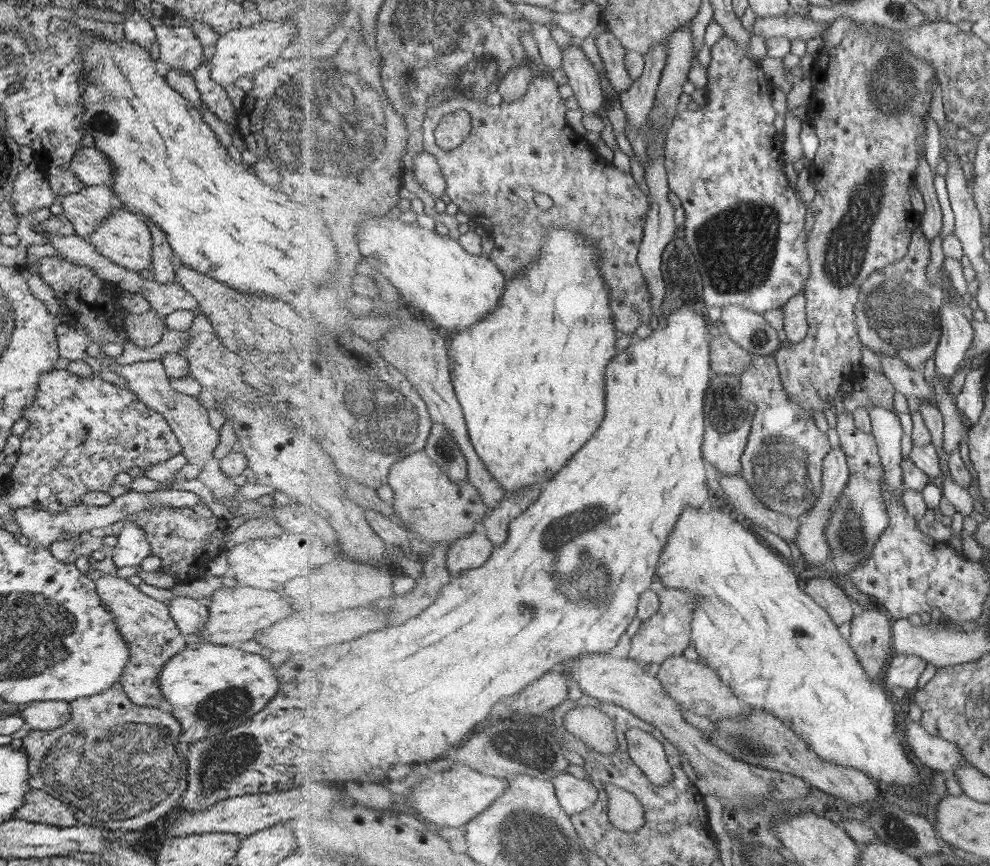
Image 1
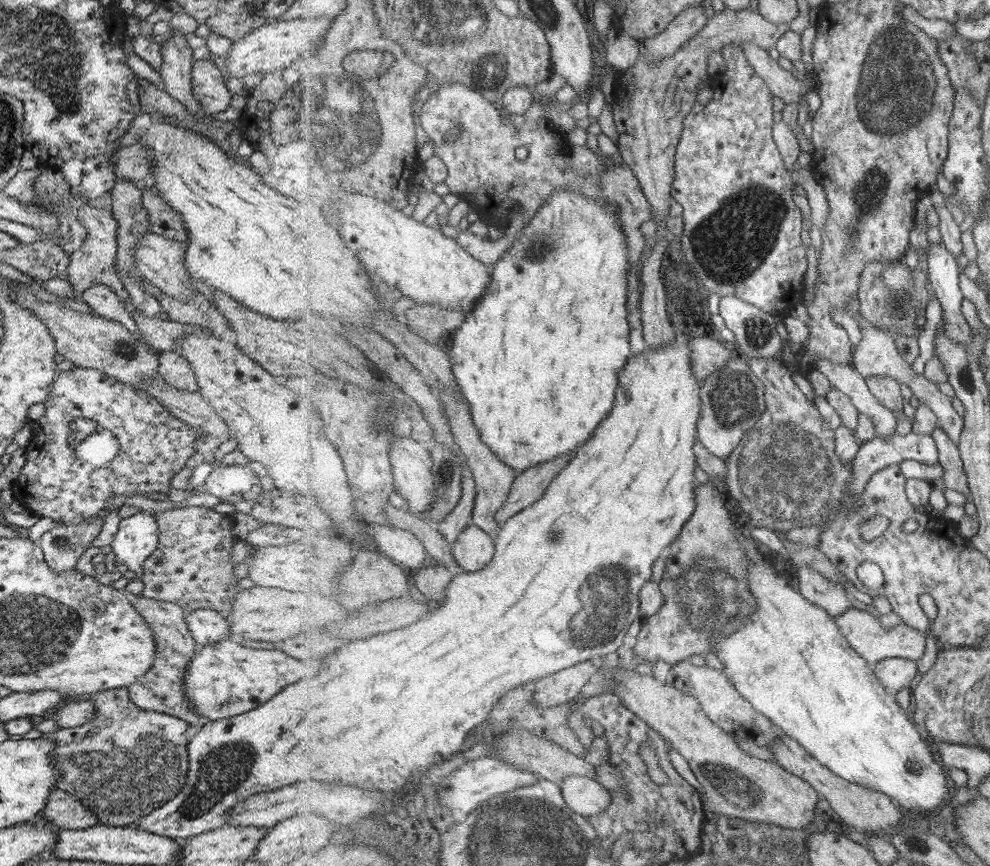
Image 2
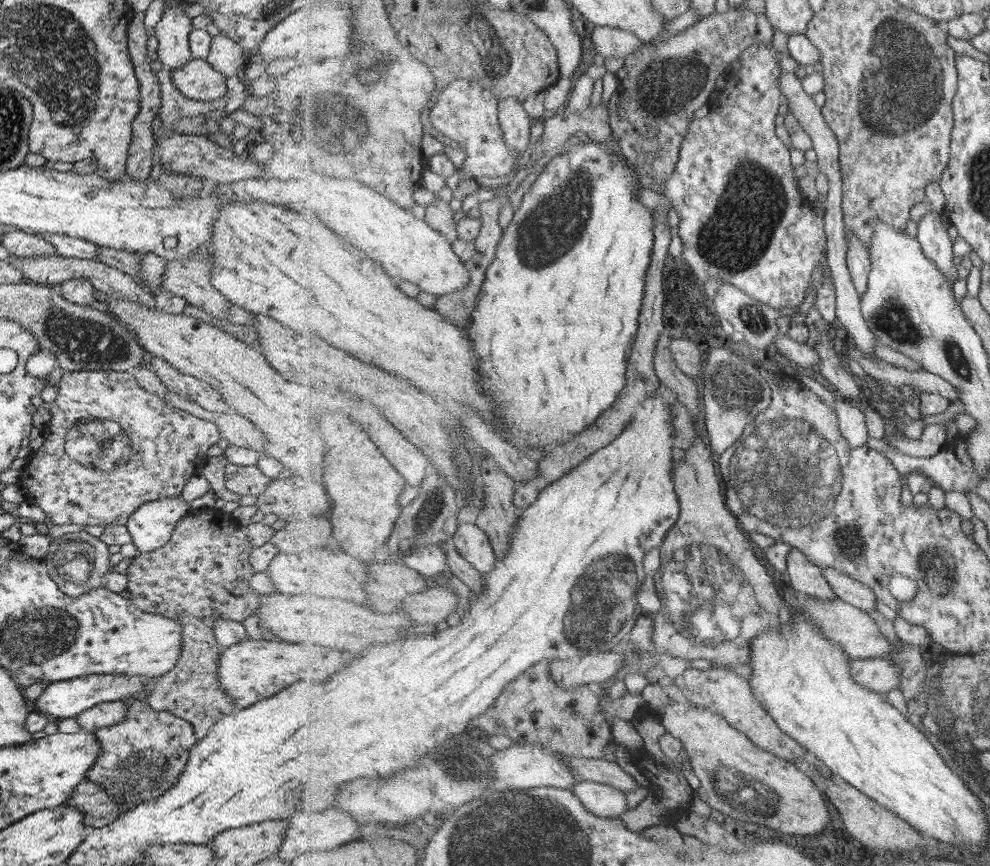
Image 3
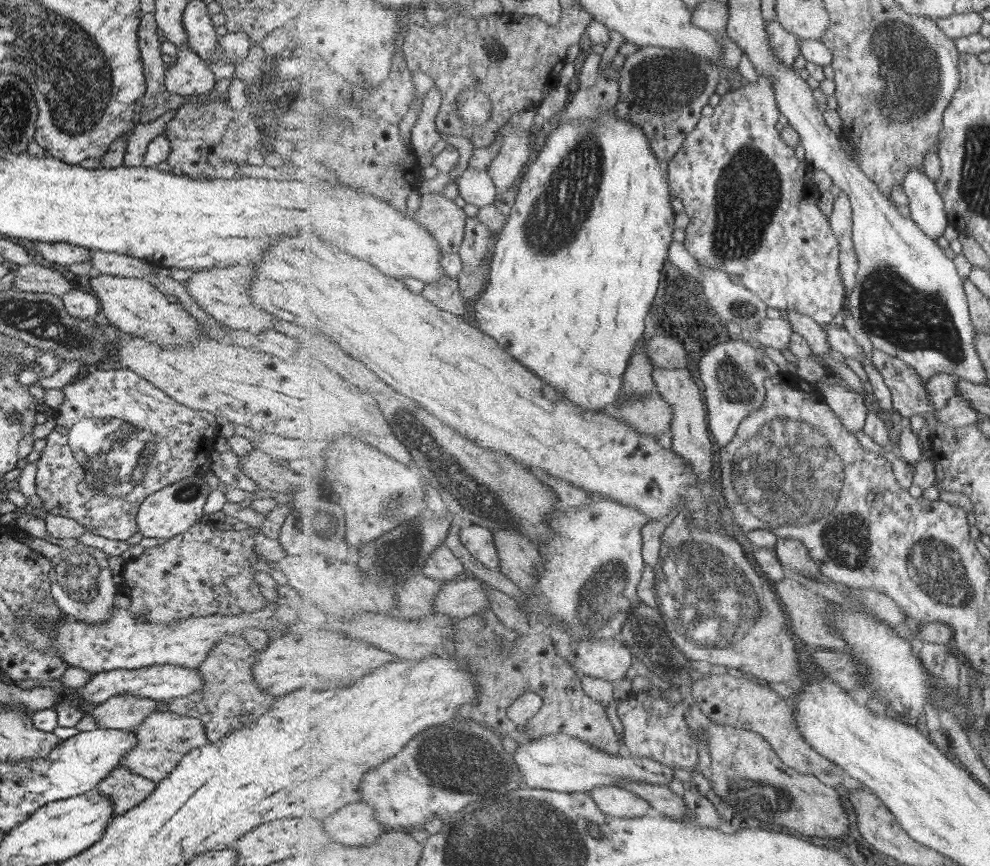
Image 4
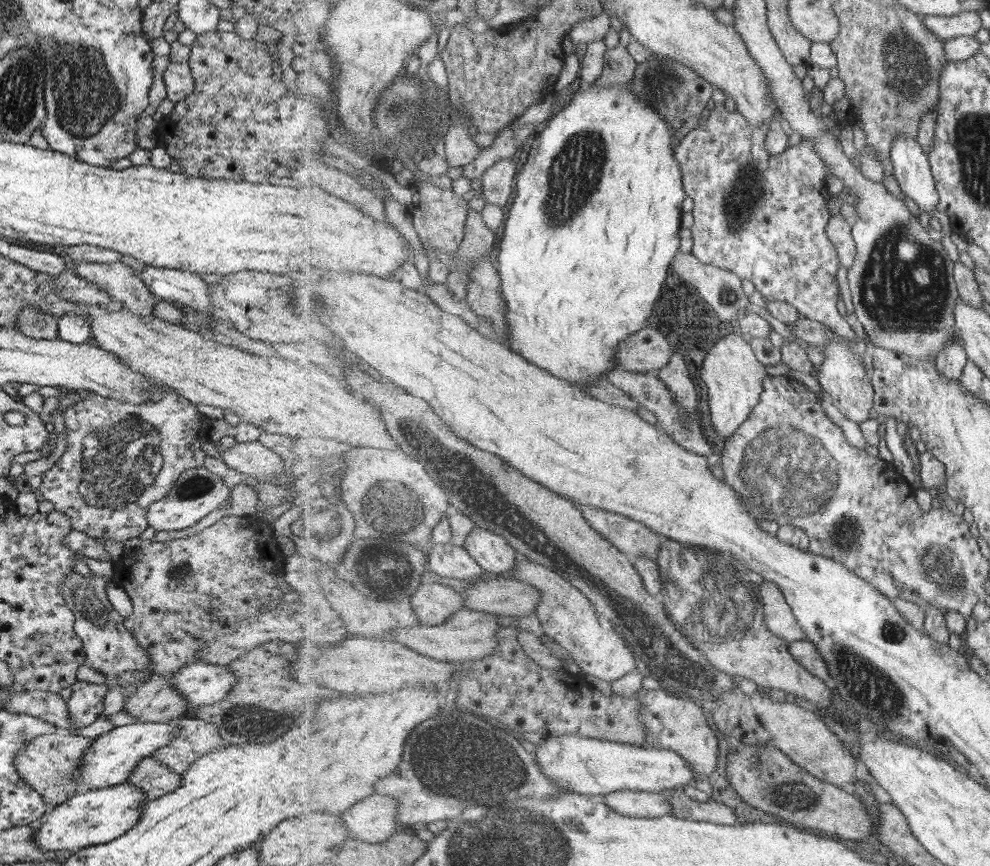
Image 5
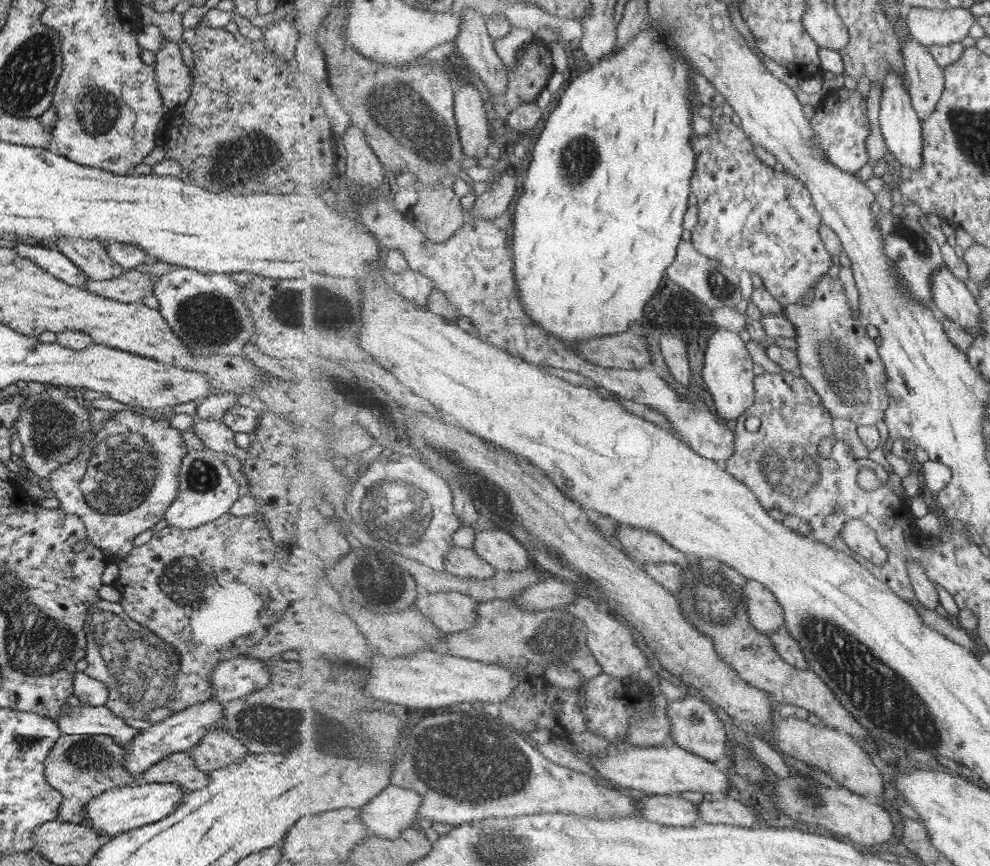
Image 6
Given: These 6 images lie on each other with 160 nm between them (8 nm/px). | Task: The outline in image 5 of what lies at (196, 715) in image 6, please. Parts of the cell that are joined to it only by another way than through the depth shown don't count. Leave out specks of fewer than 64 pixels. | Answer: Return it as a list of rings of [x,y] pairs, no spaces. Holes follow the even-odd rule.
[[[143,722],[114,727],[94,738],[87,747],[77,763],[74,781],[78,782],[78,788],[82,792],[123,783],[141,759],[149,757],[155,750],[163,749],[176,737],[177,731],[179,728],[172,722]]]

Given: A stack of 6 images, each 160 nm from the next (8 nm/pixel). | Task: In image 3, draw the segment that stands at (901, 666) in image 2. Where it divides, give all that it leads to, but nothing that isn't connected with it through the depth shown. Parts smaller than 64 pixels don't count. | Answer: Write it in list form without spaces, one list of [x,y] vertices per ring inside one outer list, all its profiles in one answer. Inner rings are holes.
[[[852,659],[853,675],[859,685],[881,694],[897,689],[901,682],[901,668],[887,659]]]

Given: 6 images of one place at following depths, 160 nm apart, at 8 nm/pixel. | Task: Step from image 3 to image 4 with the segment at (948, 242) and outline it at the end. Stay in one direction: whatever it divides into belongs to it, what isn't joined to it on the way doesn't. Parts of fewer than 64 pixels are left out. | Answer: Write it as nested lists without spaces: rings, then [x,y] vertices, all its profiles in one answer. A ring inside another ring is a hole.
[[[915,167],[907,173],[902,188],[908,196],[911,218],[936,242],[950,225],[945,202],[937,190],[936,182],[924,168]]]

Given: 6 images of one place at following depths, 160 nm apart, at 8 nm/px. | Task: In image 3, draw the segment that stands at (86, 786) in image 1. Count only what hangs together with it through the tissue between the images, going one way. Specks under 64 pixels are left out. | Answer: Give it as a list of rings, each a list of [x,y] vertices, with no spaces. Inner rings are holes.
[[[137,697],[125,700],[123,703],[127,706],[127,713],[125,713],[123,721],[115,723],[113,726],[88,732],[95,735],[100,742],[101,754],[97,755],[93,766],[87,769],[86,778],[83,778],[83,780],[103,785],[105,793],[110,797],[117,798],[122,812],[132,809],[140,802],[158,797],[175,783],[178,774],[185,768],[189,748],[197,741],[191,726],[185,720],[167,712],[151,710],[144,700]]]

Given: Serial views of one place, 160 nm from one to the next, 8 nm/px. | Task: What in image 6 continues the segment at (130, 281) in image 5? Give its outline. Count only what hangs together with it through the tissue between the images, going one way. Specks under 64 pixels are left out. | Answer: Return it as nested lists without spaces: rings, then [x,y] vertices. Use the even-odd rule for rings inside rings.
[[[59,238],[55,240],[56,251],[65,255],[73,266],[83,272],[91,281],[113,280],[123,276],[125,272],[105,252],[109,243],[93,238],[93,240],[77,240]]]

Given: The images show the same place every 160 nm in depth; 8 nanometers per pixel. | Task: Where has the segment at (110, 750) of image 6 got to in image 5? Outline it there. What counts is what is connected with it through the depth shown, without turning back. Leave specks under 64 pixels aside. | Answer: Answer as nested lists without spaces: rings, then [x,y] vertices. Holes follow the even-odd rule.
[[[60,731],[36,736],[13,759],[13,768],[32,789],[35,789],[42,796],[48,807],[53,807],[81,791],[78,788],[78,782],[74,781],[74,774],[76,774],[79,759],[83,757],[83,753],[87,751],[87,747],[93,741],[94,738]]]

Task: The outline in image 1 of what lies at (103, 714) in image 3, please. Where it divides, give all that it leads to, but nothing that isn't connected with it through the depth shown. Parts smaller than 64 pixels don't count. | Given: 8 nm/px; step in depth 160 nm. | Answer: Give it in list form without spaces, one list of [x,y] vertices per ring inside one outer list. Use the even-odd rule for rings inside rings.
[[[55,700],[26,703],[15,712],[31,730],[53,730],[69,720],[69,703]]]

